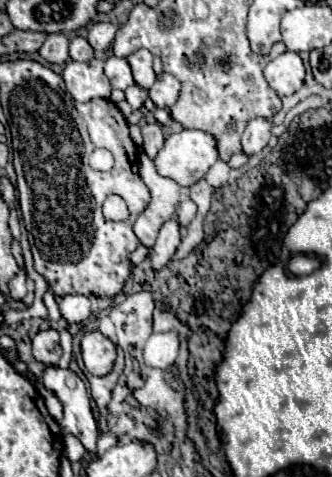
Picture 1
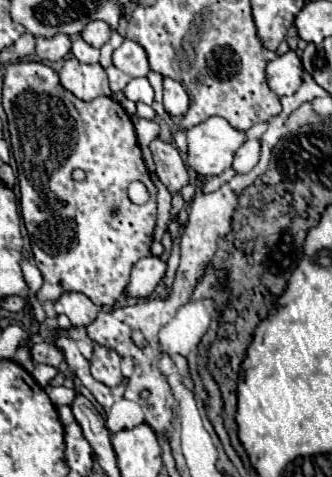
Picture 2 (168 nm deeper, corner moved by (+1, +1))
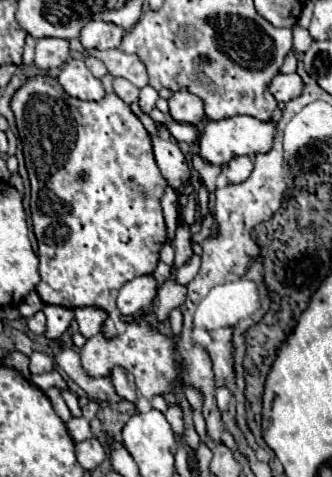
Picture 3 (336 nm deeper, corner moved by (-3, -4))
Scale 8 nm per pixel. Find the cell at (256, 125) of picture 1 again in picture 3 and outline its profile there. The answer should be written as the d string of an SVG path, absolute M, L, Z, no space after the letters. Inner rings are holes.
M234 157L230 163L220 167L222 175L228 177L230 183L238 185L242 181L246 181L252 173L252 157Z

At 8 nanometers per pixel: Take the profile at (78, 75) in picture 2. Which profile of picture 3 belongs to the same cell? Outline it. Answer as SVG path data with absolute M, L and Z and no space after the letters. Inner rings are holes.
M68 61L66 65L62 65L60 73L58 73L58 81L64 87L64 91L70 97L76 99L86 99L86 101L100 101L106 93L102 87L102 81L96 79L88 67L84 65L84 61Z

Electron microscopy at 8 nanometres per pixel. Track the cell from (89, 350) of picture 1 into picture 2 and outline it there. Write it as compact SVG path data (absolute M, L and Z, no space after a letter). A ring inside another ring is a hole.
M96 344L90 358L90 372L98 382L106 386L118 386L122 382L118 352L108 346Z

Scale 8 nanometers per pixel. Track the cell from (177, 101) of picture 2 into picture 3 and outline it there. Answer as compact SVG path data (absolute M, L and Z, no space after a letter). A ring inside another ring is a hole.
M188 91L174 93L174 97L168 101L168 105L170 105L170 115L174 117L174 121L196 125L204 119L204 103L200 101L200 97L192 95Z

